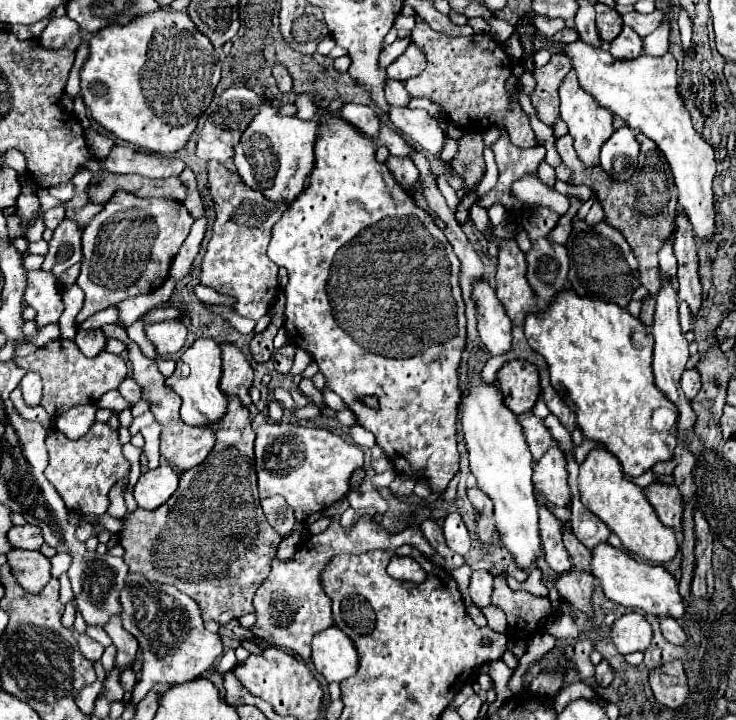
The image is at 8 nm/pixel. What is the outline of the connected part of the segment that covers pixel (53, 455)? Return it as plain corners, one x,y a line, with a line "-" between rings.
94,423
90,431
76,441
68,439
64,433
54,429
46,437
46,447
50,453
50,463
44,473
72,513
80,513
80,515
106,513
110,505
108,493
118,481
126,483
124,485
124,493
126,493
130,463
122,455
122,443
118,441
118,433
112,431
106,423

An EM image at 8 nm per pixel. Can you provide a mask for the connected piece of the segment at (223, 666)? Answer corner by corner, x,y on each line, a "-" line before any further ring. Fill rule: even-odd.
231,648
223,655
216,671
219,673
225,673
233,669
234,665
237,663
238,662
235,655
235,649

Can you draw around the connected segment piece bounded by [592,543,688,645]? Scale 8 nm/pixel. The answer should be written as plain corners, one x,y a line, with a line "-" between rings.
602,543
602,545
594,547
594,551
592,551
592,575
596,579
600,579
600,585
606,593
606,597
612,599
614,603
624,605
624,607
638,607
644,613
650,613
656,617
668,617
668,619
660,619
660,629
662,629
662,635
666,637
666,641
670,641
674,645
688,643
688,635
676,621
686,615
686,605
682,603
674,575
670,575
662,565
636,561
628,551
614,549
612,545

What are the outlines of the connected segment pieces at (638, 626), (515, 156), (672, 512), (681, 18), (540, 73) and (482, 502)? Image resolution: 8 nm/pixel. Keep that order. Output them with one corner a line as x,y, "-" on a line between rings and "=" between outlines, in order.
640,613
622,615
612,625
612,641
622,655
646,651
652,643
652,627
=
502,129
501,137
491,145
498,166
498,183
476,203
486,209
500,203
510,213
522,213
528,207
526,203
522,203
518,197
512,195
512,185
520,177
538,171
540,163
546,157
546,149
544,145
536,145
530,149
514,147
508,136
506,129
=
658,483
646,487
646,497
650,505
656,509
660,521
674,531
682,531
682,513
684,513
684,499
680,497
678,487
=
684,9
678,13
678,29
682,35
682,49
688,53
690,45
692,45
692,25
690,25
690,19
=
552,55
552,59
544,65
534,69
536,91
532,93
532,105
538,111
538,117
546,125
554,125
558,117
558,97
556,91
562,83
562,77
570,71
570,59
564,55
=
468,489
466,495
480,517
492,517
492,501
480,489

